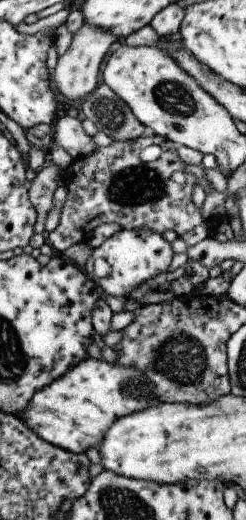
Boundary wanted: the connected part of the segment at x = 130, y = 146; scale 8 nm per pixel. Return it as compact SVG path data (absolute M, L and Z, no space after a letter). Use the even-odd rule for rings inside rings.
M154 135L98 147L92 155L74 161L66 171L64 186L69 193L60 215L60 223L54 231L45 235L46 242L62 253L76 243L85 242L87 233L94 232L98 226L105 223L118 223L121 229L152 229L154 233L160 234L172 230L188 246L206 240L211 235L213 225L206 222L201 215L201 208L196 207L192 201L197 179L182 169L186 164L179 160L177 149L178 146L171 140ZM151 145L159 145L162 155L156 161L144 163L140 159L140 152Z

